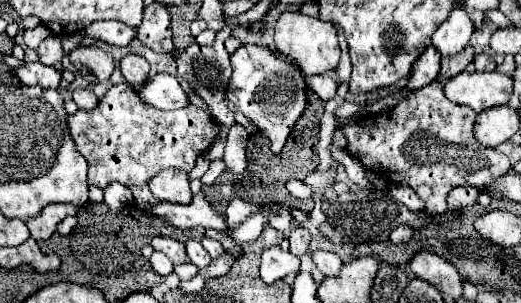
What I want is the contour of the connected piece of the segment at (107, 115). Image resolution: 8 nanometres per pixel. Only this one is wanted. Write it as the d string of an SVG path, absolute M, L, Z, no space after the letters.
M129 83L113 85L93 111L77 111L67 117L77 151L89 163L89 185L107 189L113 181L125 187L143 187L163 169L189 173L199 155L215 141L217 125L207 113L189 105L179 111L159 111L139 99Z

